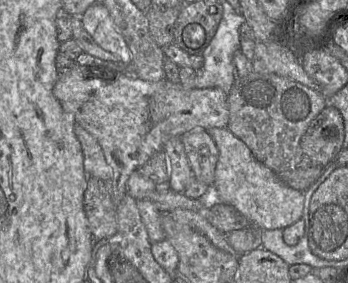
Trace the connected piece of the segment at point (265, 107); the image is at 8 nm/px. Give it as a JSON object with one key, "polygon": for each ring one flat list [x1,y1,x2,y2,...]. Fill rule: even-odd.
{"polygon":[[252,72,235,79,228,93,227,128,250,149,254,157,270,168,282,181,298,191,306,191,324,172,325,167,301,168,300,140,310,122,327,106,327,99,318,91,274,73]]}

